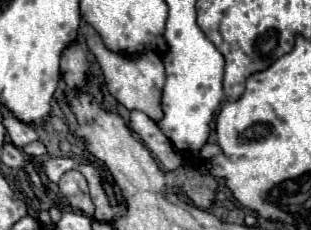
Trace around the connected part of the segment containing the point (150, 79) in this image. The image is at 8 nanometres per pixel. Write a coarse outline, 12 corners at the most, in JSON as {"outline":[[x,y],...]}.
{"outline":[[92,26],[82,34],[108,92],[128,110],[162,120],[166,70],[158,54],[110,52]]}

